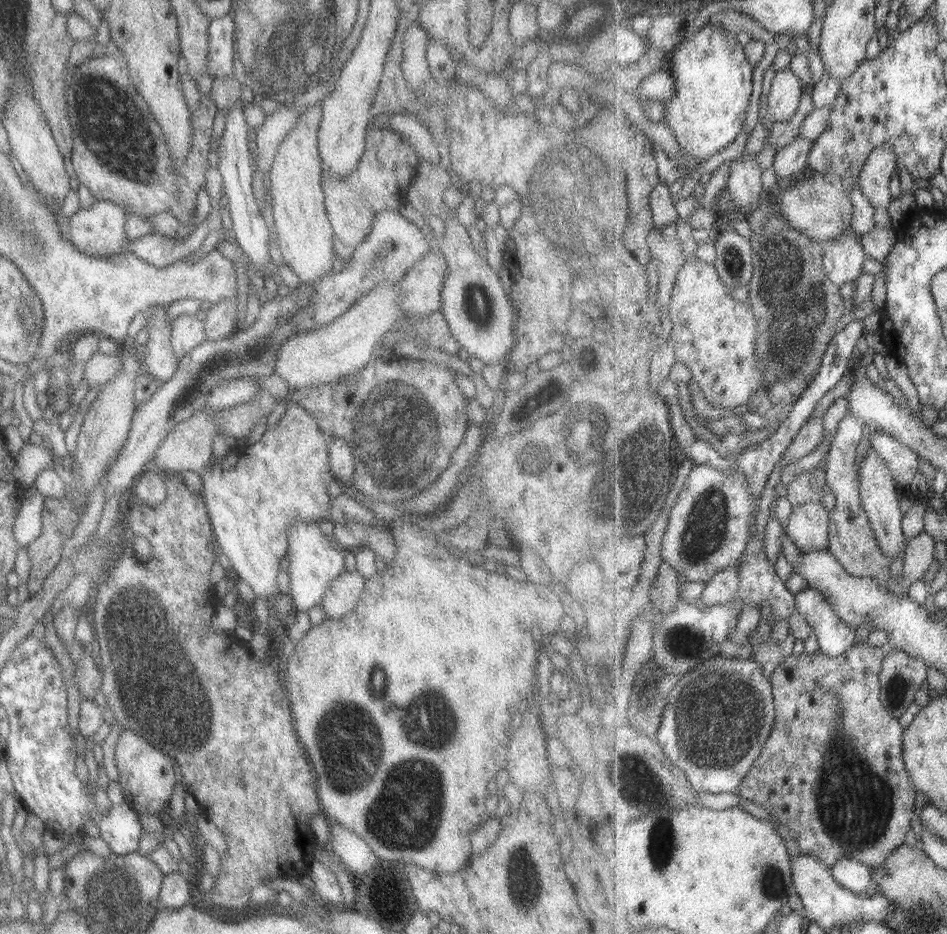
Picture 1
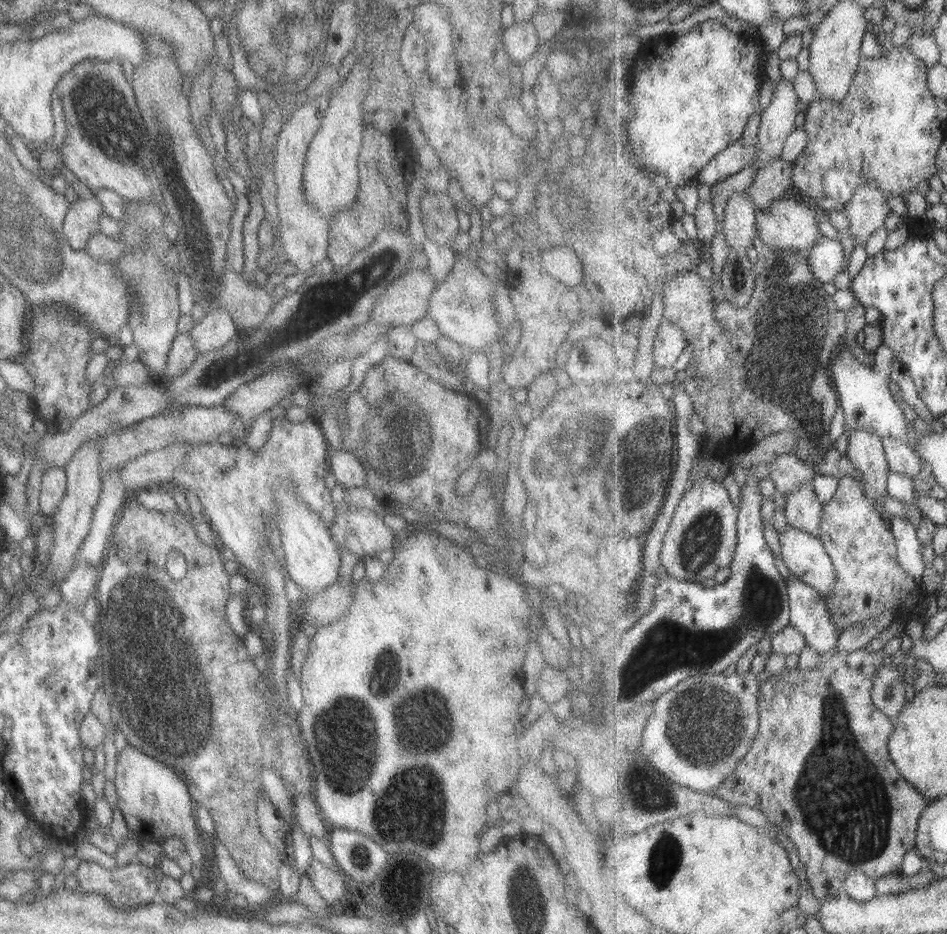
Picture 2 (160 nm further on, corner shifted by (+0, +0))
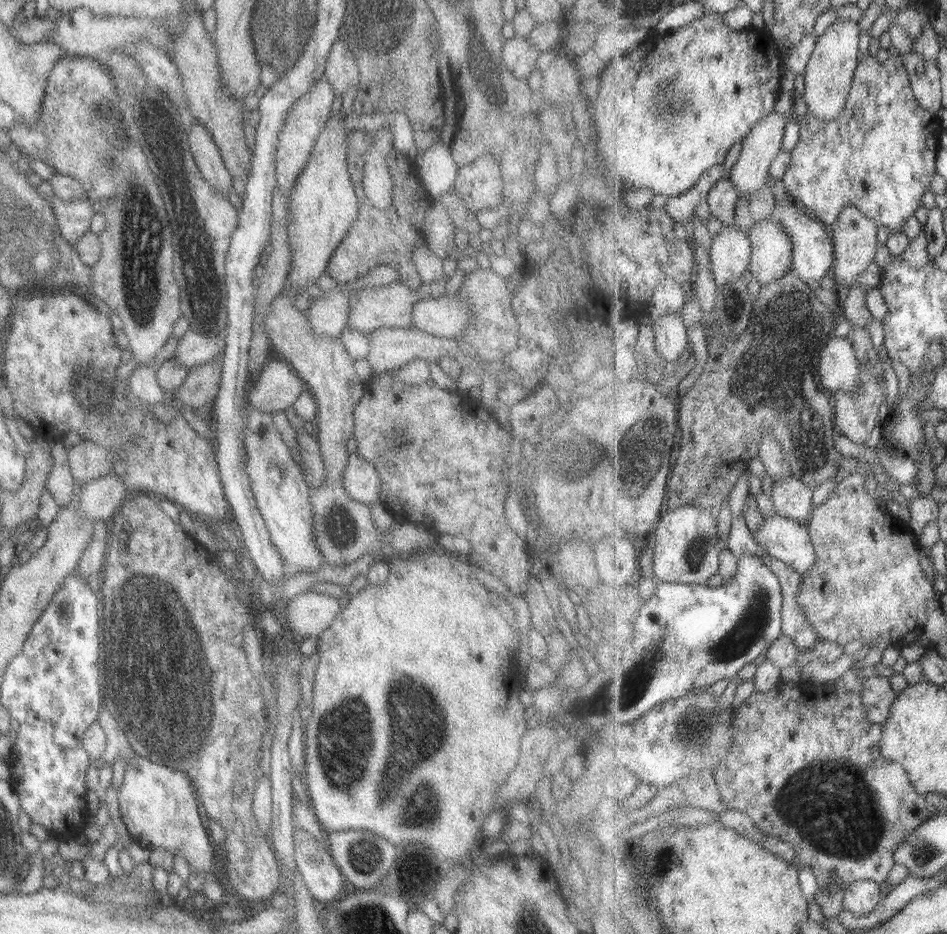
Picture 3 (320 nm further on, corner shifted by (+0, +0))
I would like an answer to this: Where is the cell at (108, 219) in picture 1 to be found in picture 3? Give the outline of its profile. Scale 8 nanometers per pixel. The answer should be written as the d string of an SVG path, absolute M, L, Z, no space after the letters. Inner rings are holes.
M52 198L50 202L53 219L57 224L57 235L74 245L77 238L81 238L85 232L89 231L90 220L97 210L97 205L87 199L61 202Z

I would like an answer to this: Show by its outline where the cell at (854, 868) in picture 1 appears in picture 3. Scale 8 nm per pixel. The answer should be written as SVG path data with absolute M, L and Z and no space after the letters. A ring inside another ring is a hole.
M858 880L844 889L846 910L859 917L869 916L884 897L881 884L873 880Z

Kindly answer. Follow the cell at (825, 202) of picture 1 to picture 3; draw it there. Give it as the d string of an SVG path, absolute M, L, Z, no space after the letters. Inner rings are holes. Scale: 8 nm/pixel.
M779 216L760 220L751 228L753 255L750 272L761 284L769 284L792 269L793 241Z

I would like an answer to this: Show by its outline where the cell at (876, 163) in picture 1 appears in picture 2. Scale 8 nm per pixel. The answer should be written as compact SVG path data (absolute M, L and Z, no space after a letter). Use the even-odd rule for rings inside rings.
M875 181L860 185L844 212L850 220L850 227L843 238L850 246L866 245L867 240L885 226L887 216L893 214L886 194L879 191Z

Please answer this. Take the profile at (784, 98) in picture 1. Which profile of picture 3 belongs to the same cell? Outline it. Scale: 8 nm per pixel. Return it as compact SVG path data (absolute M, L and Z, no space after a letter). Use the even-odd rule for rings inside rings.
M774 112L765 117L755 128L751 134L747 135L742 142L742 149L736 164L730 170L730 180L733 185L737 185L739 197L749 197L753 193L763 189L770 178L771 165L775 162L775 158L782 151L783 137L785 136L785 125L793 116L779 115Z

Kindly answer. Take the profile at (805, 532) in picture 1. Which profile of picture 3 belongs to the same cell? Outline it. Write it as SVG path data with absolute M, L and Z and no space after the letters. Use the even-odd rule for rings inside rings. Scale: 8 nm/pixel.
M795 476L774 482L772 499L776 512L801 524L808 524L813 512L814 489Z

